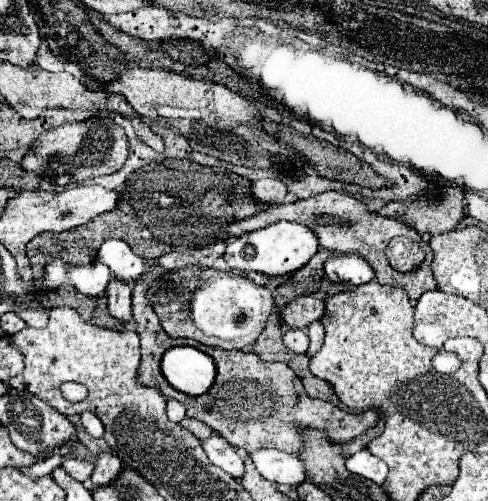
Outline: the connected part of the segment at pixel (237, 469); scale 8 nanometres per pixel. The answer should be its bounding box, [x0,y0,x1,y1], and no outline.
[200,433,244,479]

